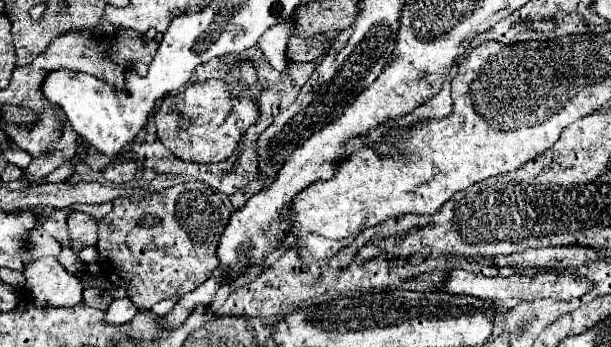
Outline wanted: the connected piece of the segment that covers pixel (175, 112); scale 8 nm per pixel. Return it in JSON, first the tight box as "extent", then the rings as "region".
{"extent":[154,79,260,163],"region":[[[208,79],[208,81],[198,81],[182,91],[174,91],[170,95],[166,95],[160,103],[160,107],[154,113],[154,123],[156,123],[156,135],[158,139],[182,161],[190,161],[190,163],[220,163],[226,157],[232,155],[232,151],[238,147],[238,141],[242,139],[242,135],[246,133],[246,129],[250,125],[256,123],[260,115],[258,103],[252,97],[240,95],[234,97],[228,93],[228,85],[220,79]]]}

